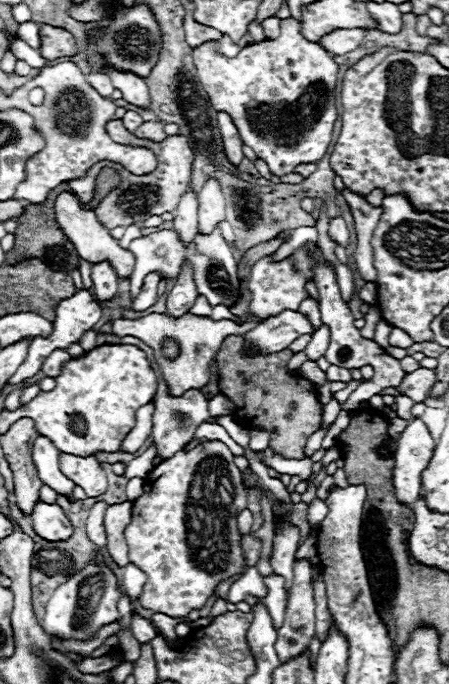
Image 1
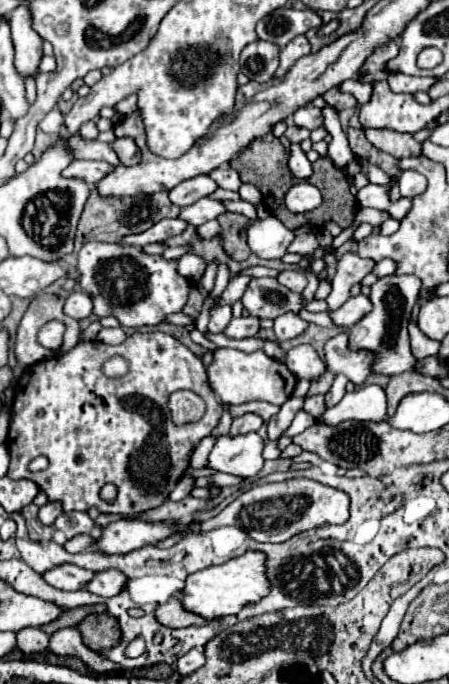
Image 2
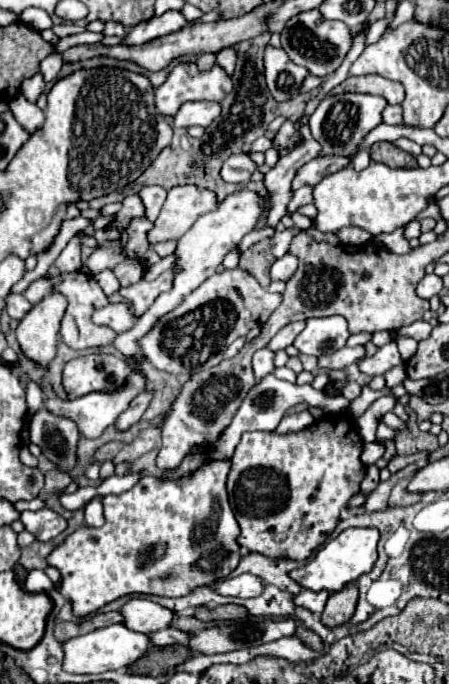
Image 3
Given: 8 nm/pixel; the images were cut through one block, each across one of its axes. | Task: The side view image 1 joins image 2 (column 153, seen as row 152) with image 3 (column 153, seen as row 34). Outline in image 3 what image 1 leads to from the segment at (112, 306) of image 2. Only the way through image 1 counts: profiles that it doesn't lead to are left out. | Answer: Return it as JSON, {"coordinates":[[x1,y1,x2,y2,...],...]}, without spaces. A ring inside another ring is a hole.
{"coordinates":[[176,266,168,268,166,272,162,272,156,280,148,282,148,280,138,280,136,284,130,284,130,286,122,286,118,292,124,300,128,300,132,306,134,306,134,314,140,318,150,306,152,302,162,294,162,292,168,292,172,288,172,282,174,282,174,276,178,274,180,270]]}

